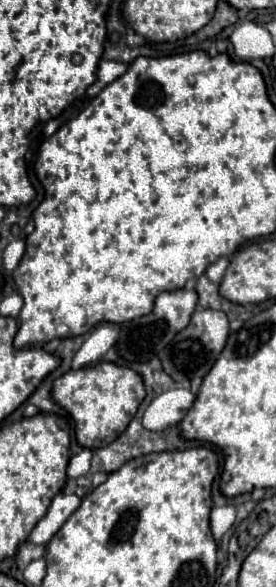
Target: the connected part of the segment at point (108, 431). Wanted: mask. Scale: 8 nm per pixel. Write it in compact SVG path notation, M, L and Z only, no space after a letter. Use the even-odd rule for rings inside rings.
M101 361L95 367L67 371L59 379L55 379L51 397L75 419L77 443L87 449L97 449L109 445L113 441L113 435L119 437L127 429L131 413L137 413L137 407L145 397L145 387L143 379L135 371L117 367L109 361Z

